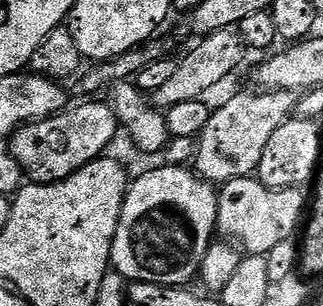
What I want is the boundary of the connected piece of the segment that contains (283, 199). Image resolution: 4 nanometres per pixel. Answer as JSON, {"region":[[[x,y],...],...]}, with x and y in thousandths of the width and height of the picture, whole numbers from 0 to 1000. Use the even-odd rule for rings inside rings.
{"region":[[[789,575],[690,595],[675,631],[681,673],[669,706],[678,771],[724,781],[759,830],[827,833],[839,814],[861,807],[861,794],[873,794],[873,781],[907,781],[920,771],[947,709],[941,627],[938,614],[839,618]]]}

